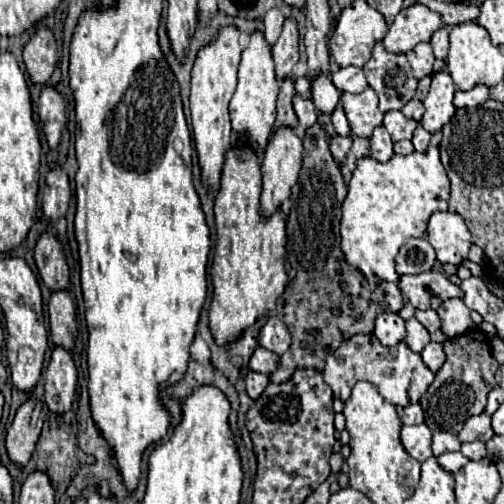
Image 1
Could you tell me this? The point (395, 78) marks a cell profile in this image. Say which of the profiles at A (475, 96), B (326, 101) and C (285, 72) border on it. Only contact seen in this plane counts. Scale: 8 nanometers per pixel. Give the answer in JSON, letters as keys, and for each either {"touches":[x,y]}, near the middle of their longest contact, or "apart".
{"A":"apart","B":"apart","C":"apart"}

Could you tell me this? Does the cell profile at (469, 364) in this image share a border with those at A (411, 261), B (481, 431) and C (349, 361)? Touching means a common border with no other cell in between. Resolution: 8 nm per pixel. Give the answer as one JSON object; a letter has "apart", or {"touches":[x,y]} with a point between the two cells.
{"A":"apart","B":{"touches":[468,419]},"C":{"touches":[427,388]}}

